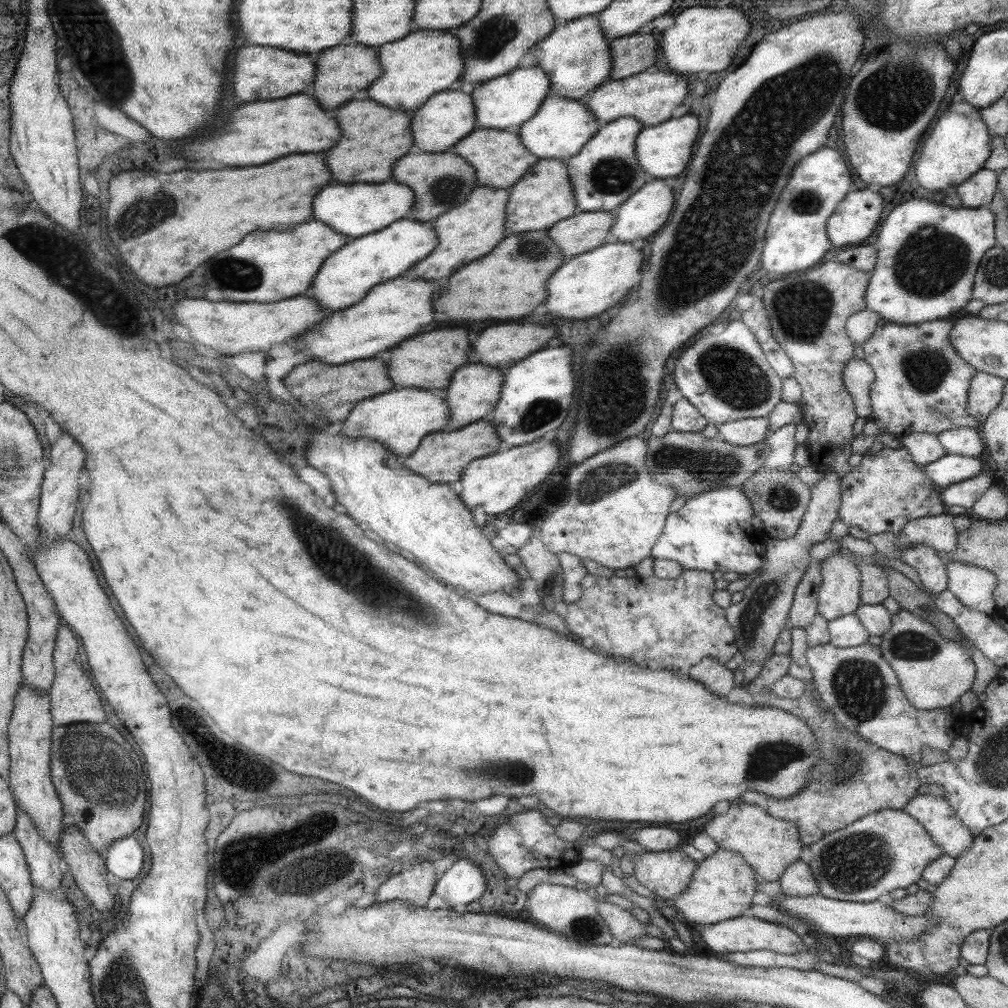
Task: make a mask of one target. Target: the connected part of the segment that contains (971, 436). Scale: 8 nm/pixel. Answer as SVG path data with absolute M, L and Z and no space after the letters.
M956 427L937 435L947 454L978 457L984 452L979 428Z

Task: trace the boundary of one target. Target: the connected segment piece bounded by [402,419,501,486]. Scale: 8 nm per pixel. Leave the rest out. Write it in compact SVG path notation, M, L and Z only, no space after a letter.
M488 419L467 424L453 431L436 431L424 436L420 446L410 456L402 459L406 468L435 483L450 483L457 486L463 472L472 460L499 451L501 438L496 427Z

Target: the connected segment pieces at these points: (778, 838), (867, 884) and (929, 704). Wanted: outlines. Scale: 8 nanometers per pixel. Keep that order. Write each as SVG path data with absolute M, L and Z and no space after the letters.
M732 801L726 814L706 824L705 832L718 843L719 848L739 852L752 870L768 882L779 880L788 866L801 860L803 842L800 840L798 825L770 816L756 803Z
M891 808L864 816L846 828L823 836L811 844L811 852L812 860L809 865L820 887L819 894L836 900L861 903L878 901L880 896L892 890L906 889L910 884L916 884L922 878L924 869L945 853L943 847L928 834L923 824L920 824L905 810L892 810Z
M900 608L891 615L891 627L882 636L881 649L883 658L895 670L901 689L912 706L917 709L932 710L952 706L960 700L960 696L971 690L976 666L970 656L964 652L958 641L943 637L936 625L912 614L909 610Z

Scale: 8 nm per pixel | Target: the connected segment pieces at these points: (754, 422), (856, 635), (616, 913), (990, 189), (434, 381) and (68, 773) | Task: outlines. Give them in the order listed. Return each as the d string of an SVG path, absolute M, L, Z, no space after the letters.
M768 417L744 418L717 425L720 439L736 446L750 446L765 440L769 434Z
M854 614L839 616L829 621L830 644L838 648L860 646L868 643L871 634Z
M602 898L597 899L599 913L609 926L610 933L621 943L634 942L647 935L645 924L640 922L630 911L608 903Z
M987 169L976 172L966 182L958 185L957 194L961 198L964 207L988 206L998 190L999 172Z
M444 328L428 334L418 334L412 338L412 342L404 340L396 348L396 352L392 350L392 358L388 360L388 372L396 384L396 389L410 386L440 393L448 388L454 372L469 363L470 346L472 344L466 328Z
M107 720L53 728L51 777L66 816L103 856L110 843L131 835L144 820L146 792L150 788L144 762Z

